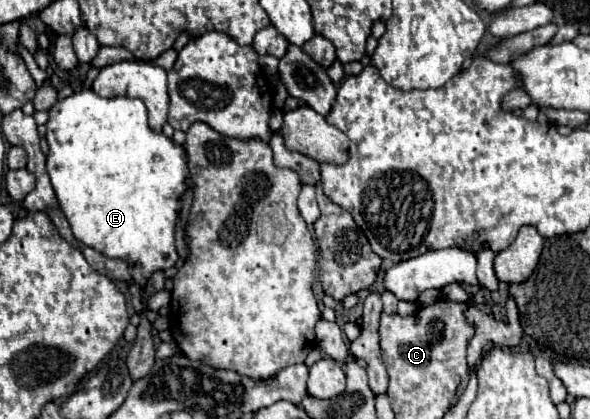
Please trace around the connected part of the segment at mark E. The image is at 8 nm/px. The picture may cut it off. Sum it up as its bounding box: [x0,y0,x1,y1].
[47,89,189,289]

